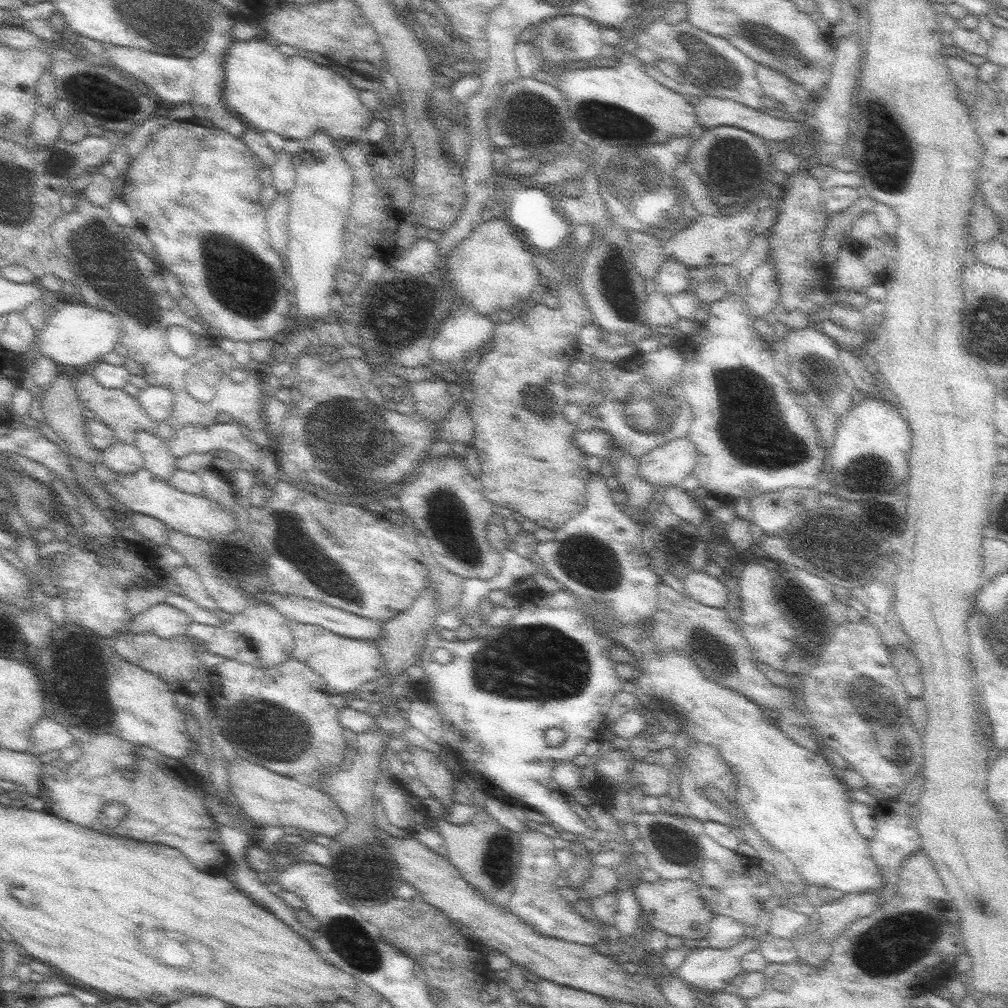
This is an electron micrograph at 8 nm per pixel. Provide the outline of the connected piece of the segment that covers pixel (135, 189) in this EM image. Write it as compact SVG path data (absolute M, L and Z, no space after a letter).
M173 120L153 134L147 146L137 152L137 158L129 160L129 168L123 184L121 200L133 214L137 228L145 232L153 244L153 252L159 256L161 268L173 272L183 288L185 306L197 312L197 318L219 332L221 338L233 342L271 340L277 332L291 328L293 300L283 286L285 264L269 244L265 210L259 196L263 182L259 182L261 160L249 150L249 146L213 126L203 128L187 120Z

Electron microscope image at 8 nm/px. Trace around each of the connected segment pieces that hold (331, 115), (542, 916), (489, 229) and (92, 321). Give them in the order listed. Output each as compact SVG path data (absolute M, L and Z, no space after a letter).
M265 38L253 40L235 40L225 56L225 88L223 98L231 110L235 110L249 126L257 132L275 132L283 140L307 142L315 132L325 132L341 146L357 142L365 136L365 130L375 120L373 110L365 108L359 102L359 90L353 88L341 74L333 72L331 66L319 66L313 60L301 56L283 56L277 46L269 46Z
M525 828L519 834L519 846L521 846L519 874L517 874L515 890L513 890L513 896L511 896L507 908L515 916L519 916L525 924L531 924L535 928L535 932L539 932L543 938L557 938L557 940L563 940L569 944L577 942L577 944L587 944L587 946L601 944L609 936L607 928L585 920L571 904L565 902L559 888L555 886L559 876L563 876L565 872L555 860L557 848L553 846L551 838L537 830Z
M495 218L489 222L481 222L467 240L463 240L461 244L457 244L457 248L451 250L451 254L445 258L445 262L439 262L439 266L427 274L417 278L415 282L411 282L409 274L405 272L395 272L395 270L387 270L381 272L379 280L373 280L371 284L365 284L367 290L363 292L363 300L357 304L359 316L355 314L355 320L361 318L361 322L357 322L357 330L361 336L361 348L365 350L367 358L365 362L369 364L369 368L373 370L377 364L397 364L403 368L421 368L421 366L429 366L431 360L431 340L437 336L437 330L441 326L441 322L449 316L451 310L451 292L461 296L465 302L473 304L473 310L477 310L483 316L491 316L499 310L499 314L503 316L511 316L515 312L517 306L525 306L529 304L531 296L537 294L543 286L543 278L531 258L531 254L527 252L527 242L521 240L515 234L515 224L511 224L505 218Z
M63 304L57 308L57 312L47 320L47 324L37 330L35 344L25 352L29 364L33 364L41 356L49 356L59 366L85 366L89 362L95 362L99 356L107 358L109 352L115 350L121 336L121 324L119 320L103 310L89 308L87 304Z

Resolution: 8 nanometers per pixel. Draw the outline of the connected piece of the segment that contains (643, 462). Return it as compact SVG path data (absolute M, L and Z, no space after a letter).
M689 436L671 440L639 458L639 478L653 488L681 486L683 478L693 476L697 464L697 448Z

